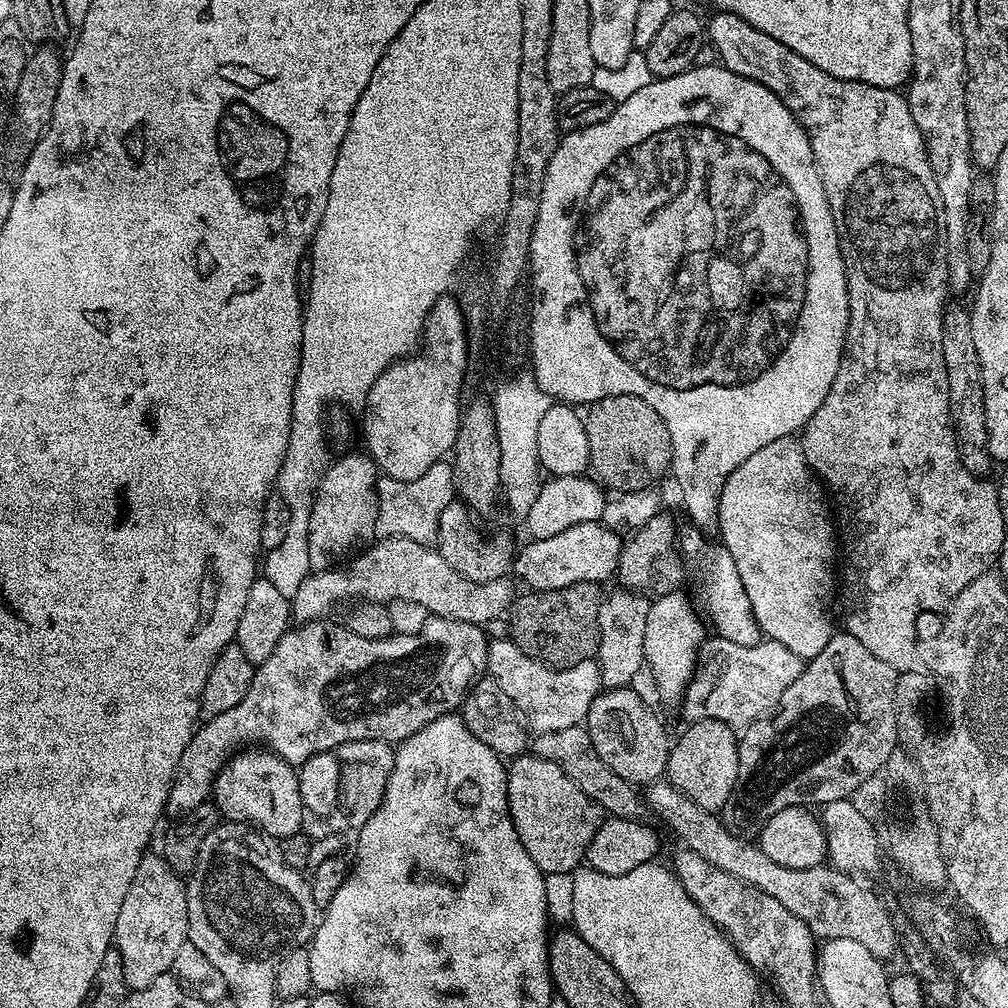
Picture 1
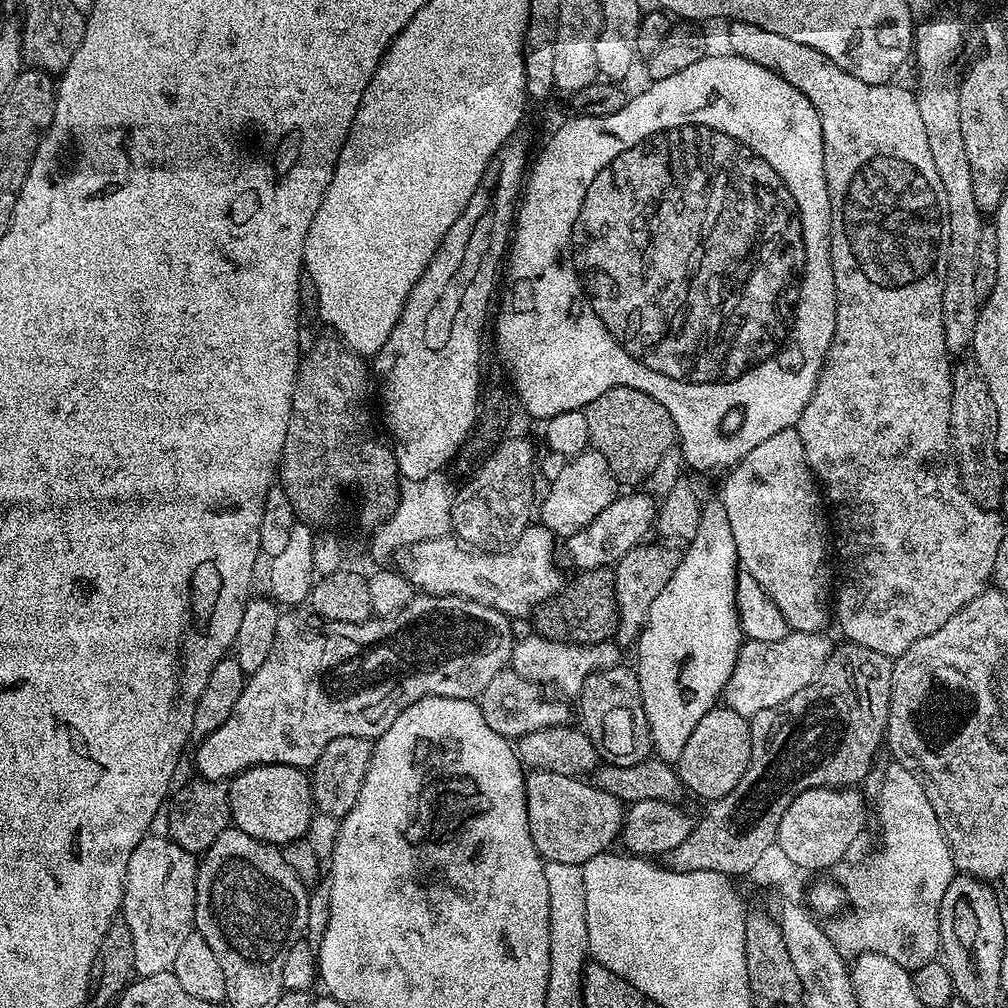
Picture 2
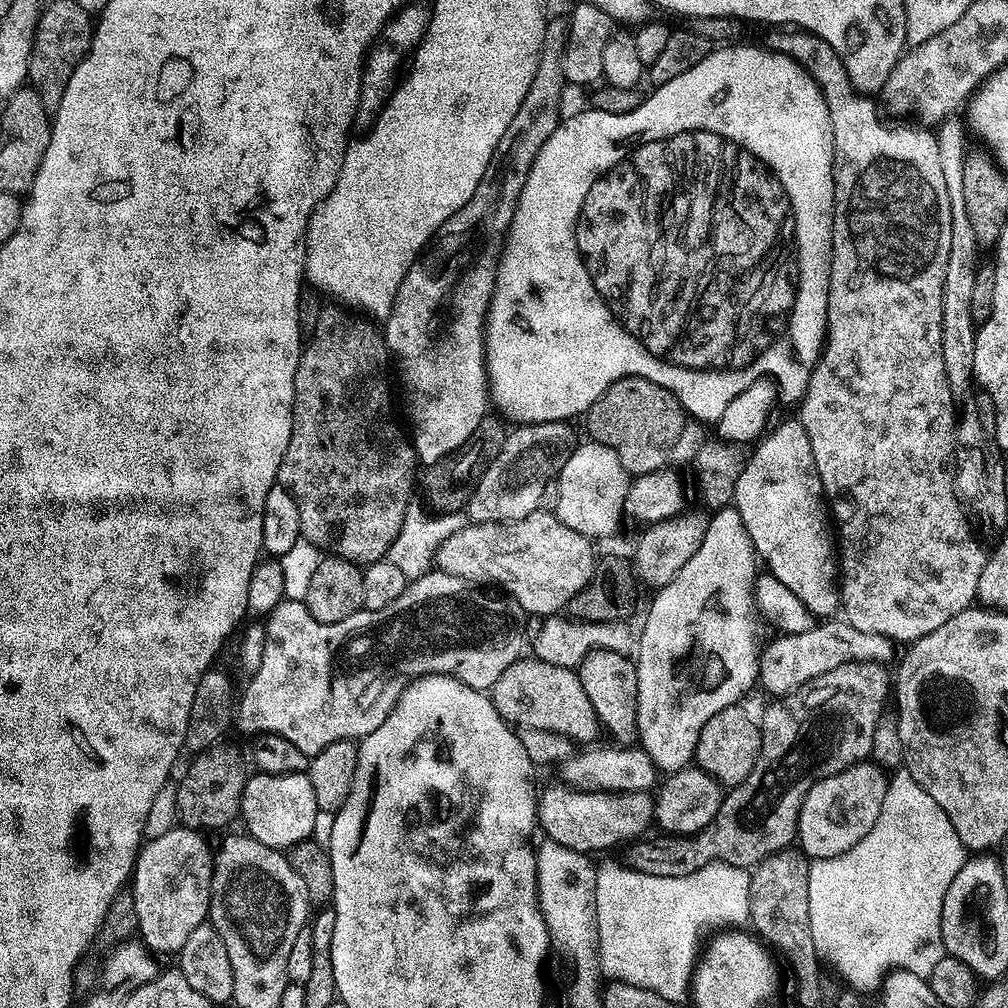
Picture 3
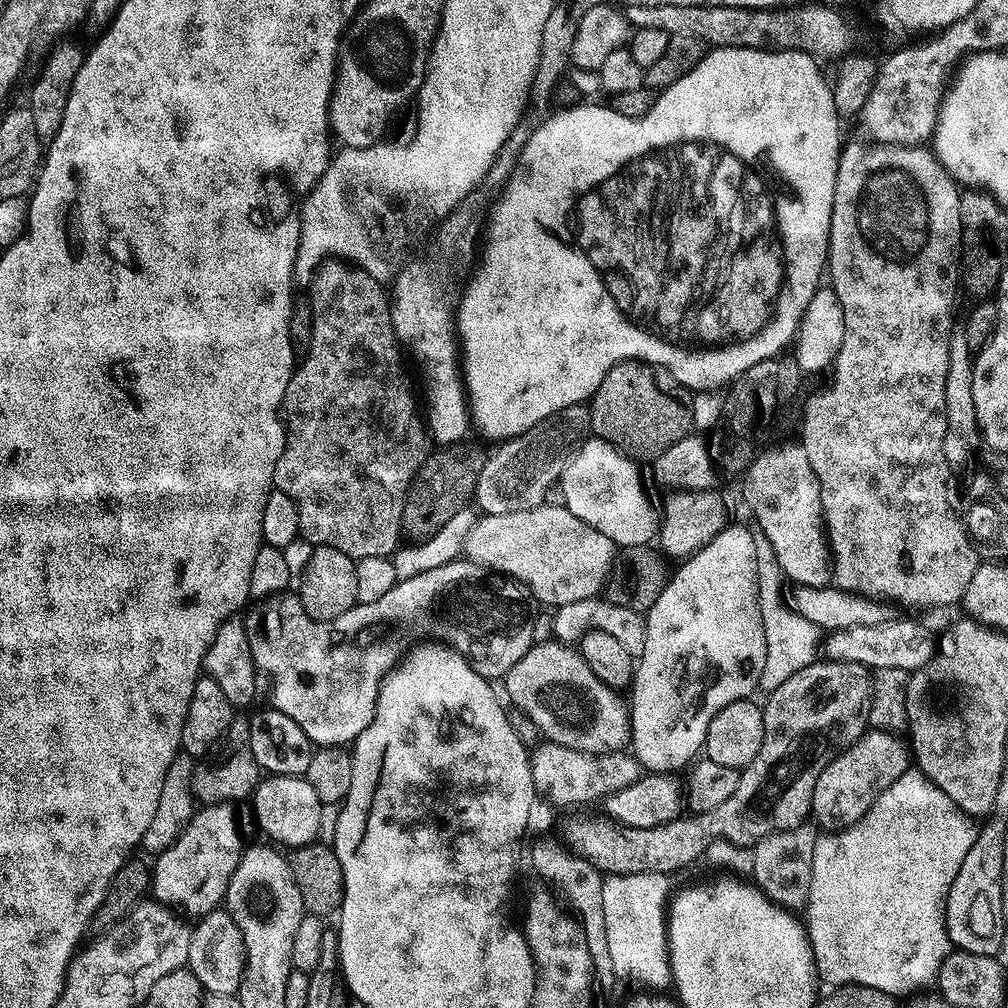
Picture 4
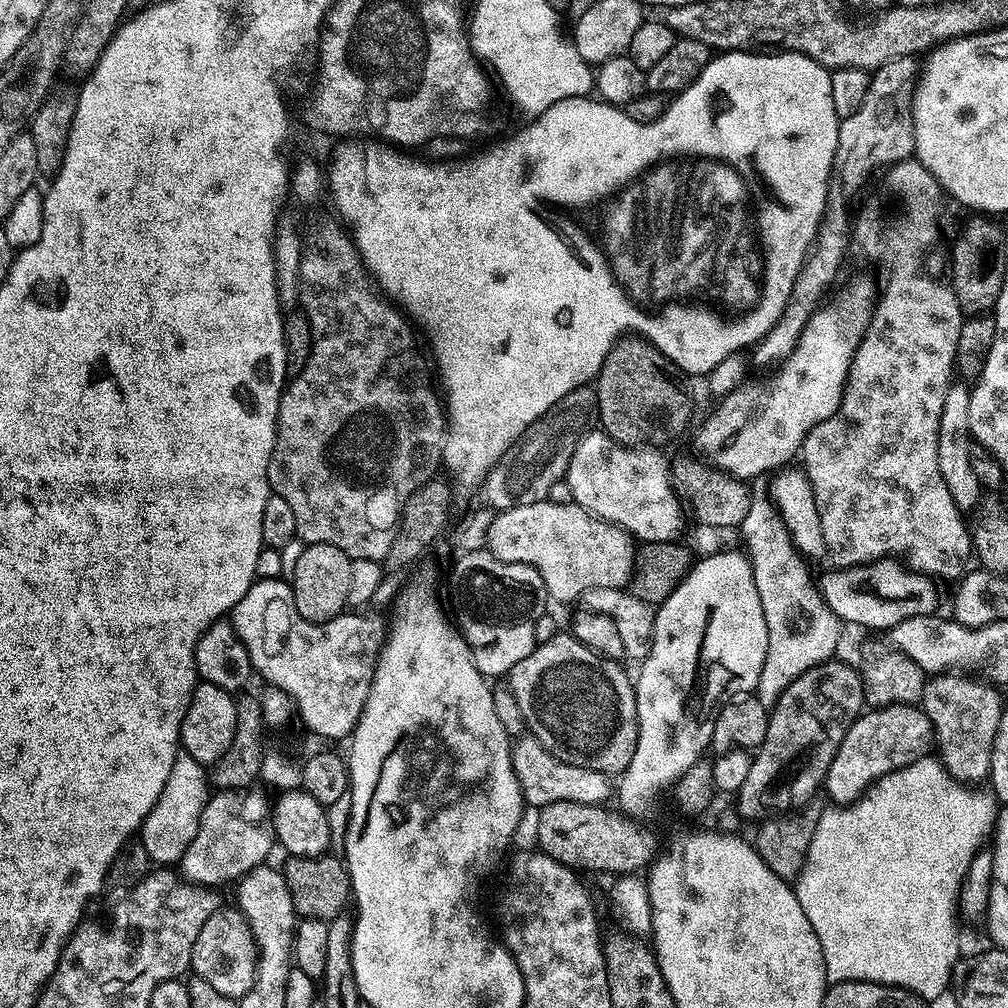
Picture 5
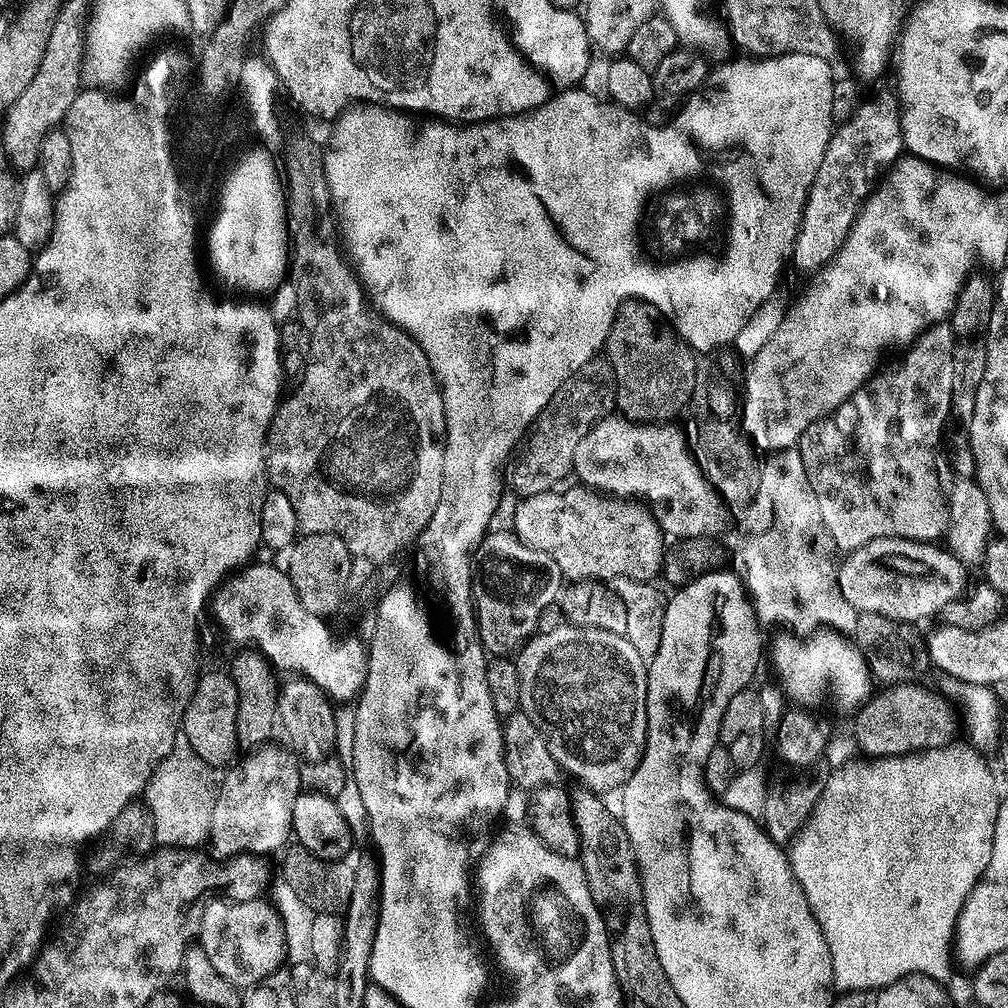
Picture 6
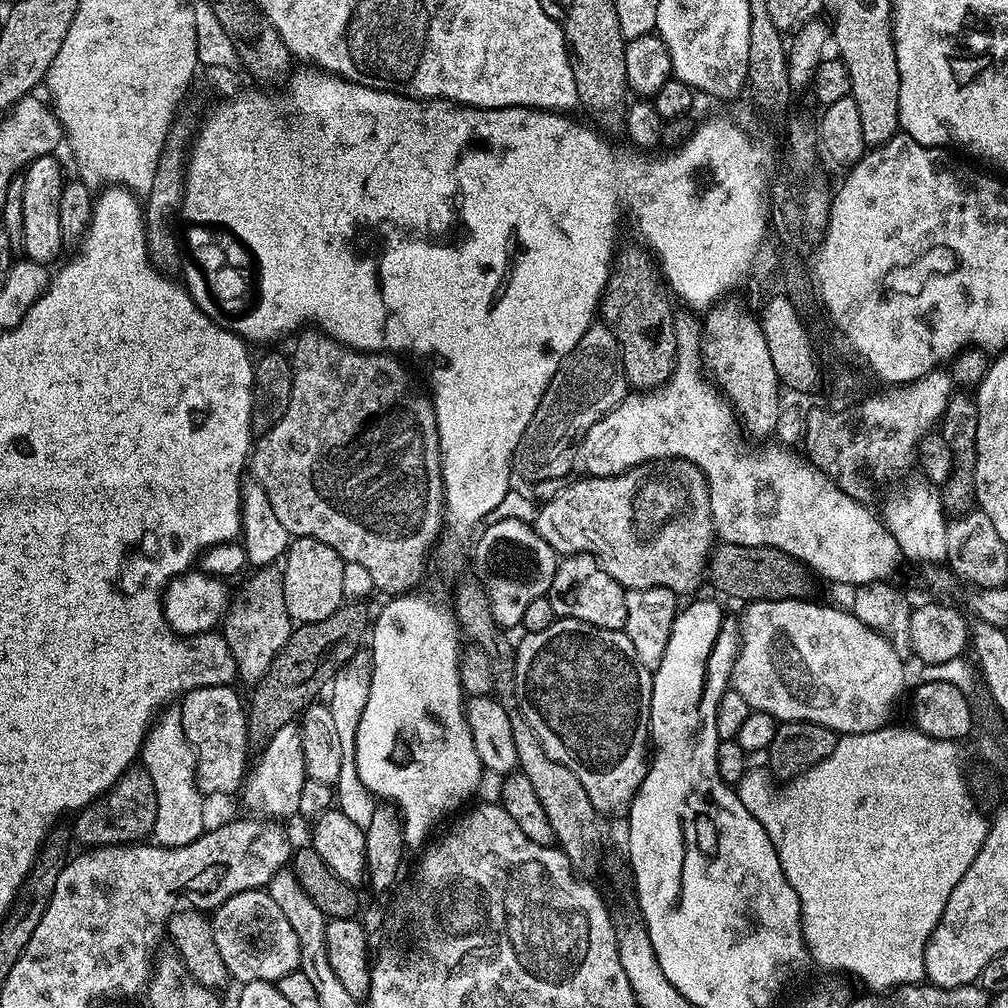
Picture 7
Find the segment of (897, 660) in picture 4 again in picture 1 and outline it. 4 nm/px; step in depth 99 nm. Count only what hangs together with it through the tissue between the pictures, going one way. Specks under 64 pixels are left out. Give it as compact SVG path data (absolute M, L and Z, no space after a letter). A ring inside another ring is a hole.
M719 638L705 639L692 681L684 689L685 721L716 720L733 730L749 728L759 716L767 716L786 694L790 682L802 674L805 661L794 650L786 650L778 642L764 638L754 646L738 646L738 642Z

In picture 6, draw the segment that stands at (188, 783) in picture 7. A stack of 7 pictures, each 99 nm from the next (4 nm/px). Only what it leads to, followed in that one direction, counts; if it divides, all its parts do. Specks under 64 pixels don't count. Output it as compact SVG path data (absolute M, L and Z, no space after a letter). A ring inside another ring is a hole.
M185 740L172 746L169 754L156 764L144 791L144 802L151 814L155 843L159 847L192 850L209 839L217 794L212 775L211 765L204 763Z

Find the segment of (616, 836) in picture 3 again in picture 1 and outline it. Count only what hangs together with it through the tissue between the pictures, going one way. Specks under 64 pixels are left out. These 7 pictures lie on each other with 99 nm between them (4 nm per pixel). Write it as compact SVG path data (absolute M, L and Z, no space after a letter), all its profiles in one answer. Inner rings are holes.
M521 754L507 765L508 813L526 854L545 876L574 873L581 867L590 842L602 823L602 810L554 762Z

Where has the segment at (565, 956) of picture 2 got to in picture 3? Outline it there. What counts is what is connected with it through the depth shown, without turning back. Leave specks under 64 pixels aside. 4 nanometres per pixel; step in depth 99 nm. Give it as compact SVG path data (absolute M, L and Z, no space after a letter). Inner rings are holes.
M547 838L542 842L535 851L537 907L543 914L553 943L566 946L572 958L574 980L567 987L566 996L574 996L576 1004L584 1004L584 998L588 996L592 996L592 1000L601 1000L603 991L596 918L597 867L587 853L570 850Z

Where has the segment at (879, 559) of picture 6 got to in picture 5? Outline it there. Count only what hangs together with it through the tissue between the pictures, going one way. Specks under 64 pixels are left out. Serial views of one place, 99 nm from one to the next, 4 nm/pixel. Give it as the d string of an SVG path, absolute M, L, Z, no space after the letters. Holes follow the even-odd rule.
M896 558L870 560L853 568L836 568L824 576L820 587L825 601L845 625L861 624L864 628L891 630L915 616L931 616L936 608L937 581L931 575Z

